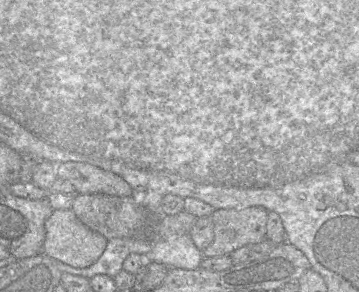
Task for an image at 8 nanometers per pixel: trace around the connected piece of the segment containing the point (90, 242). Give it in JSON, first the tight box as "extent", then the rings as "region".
{"extent":[41,209,108,268],"region":[[[71,209],[53,210],[45,222],[41,253],[75,268],[95,263],[108,239],[84,225]]]}

